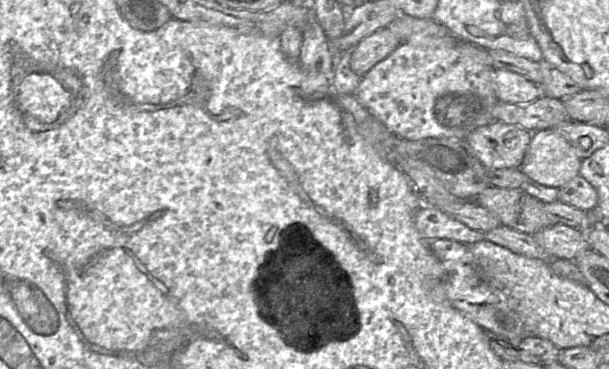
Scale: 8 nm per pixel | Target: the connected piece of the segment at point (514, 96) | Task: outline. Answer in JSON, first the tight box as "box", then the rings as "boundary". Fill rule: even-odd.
{"box":[493,69,542,104],"boundary":[[[495,69],[493,84],[498,100],[510,104],[529,104],[542,96],[539,85],[504,69]]]}

